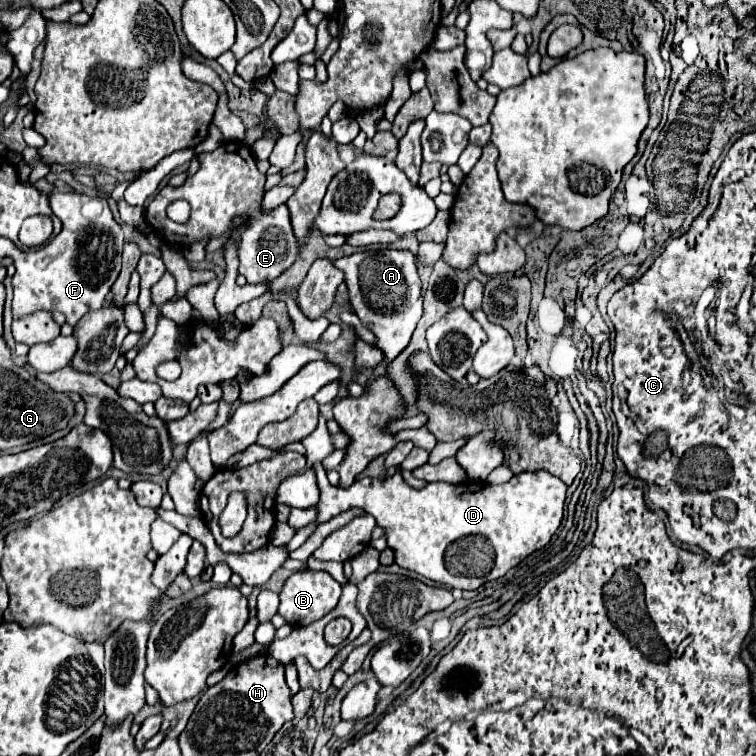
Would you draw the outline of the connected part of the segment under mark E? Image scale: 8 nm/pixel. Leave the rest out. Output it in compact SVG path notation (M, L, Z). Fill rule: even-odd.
M225 141L215 151L199 153L199 165L202 165L202 168L195 175L187 177L181 187L167 185L155 195L155 199L147 207L147 223L161 233L165 243L175 247L189 247L191 243L201 239L229 235L227 241L235 241L237 247L239 273L247 279L247 283L257 285L277 279L285 269L295 263L299 255L299 245L291 231L289 211L285 203L271 211L263 211L265 175L257 169L245 169L246 165L255 165L255 157L249 145ZM177 199L185 199L191 205L191 217L187 223L175 223L167 217L167 207ZM235 217L243 217L243 223L233 227Z

